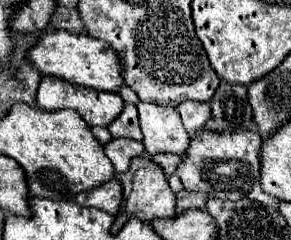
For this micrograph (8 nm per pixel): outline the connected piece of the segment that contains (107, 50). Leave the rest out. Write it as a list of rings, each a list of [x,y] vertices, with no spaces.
[[[65,30],[43,34],[43,38],[31,48],[29,60],[47,76],[57,76],[67,82],[75,82],[83,88],[103,90],[103,92],[119,92],[125,84],[123,78],[123,62],[115,54],[115,50],[97,38],[87,34],[71,34]]]

